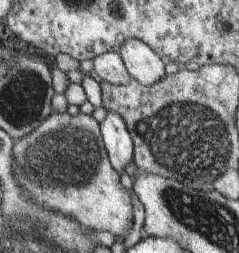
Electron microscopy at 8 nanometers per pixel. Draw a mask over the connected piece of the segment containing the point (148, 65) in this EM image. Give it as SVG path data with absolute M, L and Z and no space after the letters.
M130 39L120 51L132 79L154 86L166 78L167 61L159 57L144 41Z

